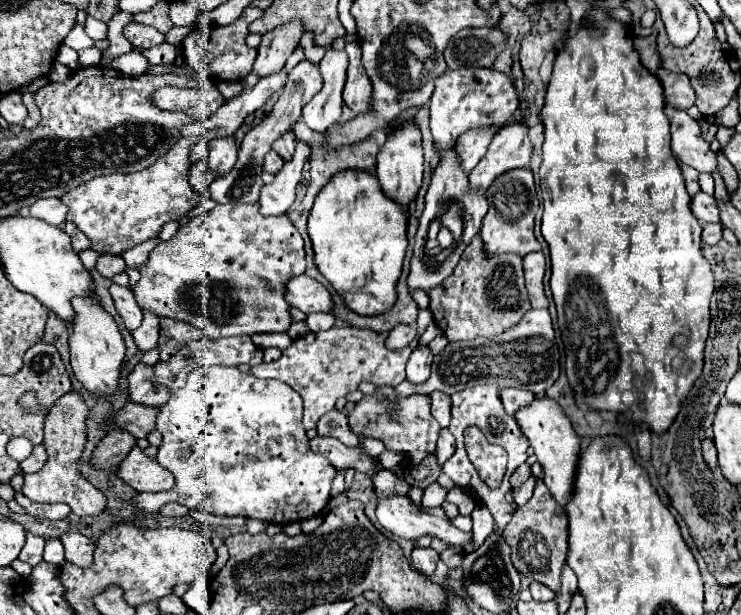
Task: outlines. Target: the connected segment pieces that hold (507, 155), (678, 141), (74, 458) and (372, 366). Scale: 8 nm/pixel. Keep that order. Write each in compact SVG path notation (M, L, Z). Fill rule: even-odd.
M510 122L498 130L488 146L488 152L470 172L470 190L488 190L492 180L514 168L528 168L532 154L532 142L528 128L520 122Z
M674 108L670 112L672 124L672 152L682 164L696 168L698 172L718 170L716 154L710 150L710 144L702 138L700 122L694 120L686 110Z
M76 392L64 394L48 410L44 418L44 442L42 442L48 452L48 462L44 464L42 470L34 474L24 474L22 492L32 502L40 502L40 504L64 502L78 516L92 516L104 510L104 504L106 504L104 494L98 488L94 488L78 470L84 446L86 446L86 416L88 416L88 408Z
M334 326L326 332L308 334L292 342L292 346L282 352L280 360L270 364L262 362L260 366L252 368L252 374L256 378L276 378L292 386L304 400L302 424L308 430L316 426L320 416L334 410L338 398L358 390L362 382L372 382L376 388L380 388L380 386L396 386L406 380L404 368L412 354L412 348L408 346L402 350L388 350L384 340L386 334L368 328Z

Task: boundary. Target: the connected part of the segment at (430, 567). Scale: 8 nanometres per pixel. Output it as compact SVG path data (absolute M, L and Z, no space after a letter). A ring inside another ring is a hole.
M414 544L414 550L412 550L412 566L416 570L420 570L426 576L432 576L434 568L436 568L436 562L438 562L438 552L434 552L432 548L422 548L422 546Z

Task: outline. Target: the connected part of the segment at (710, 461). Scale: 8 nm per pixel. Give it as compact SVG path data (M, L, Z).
M704 438L704 442L702 442L702 456L704 456L704 462L708 464L708 468L716 470L716 466L718 466L716 464L716 448L710 438Z

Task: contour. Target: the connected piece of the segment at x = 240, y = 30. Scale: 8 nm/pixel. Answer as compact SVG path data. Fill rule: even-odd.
M246 8L246 10L242 12L242 16L240 16L236 22L232 22L230 26L214 27L212 30L213 33L210 41L205 42L217 42L222 35L222 52L212 52L212 56L210 56L210 60L214 60L214 76L216 76L218 80L242 80L244 76L250 74L252 64L254 64L254 60L256 60L256 50L248 48L244 40L246 40L246 36L248 36L248 26L250 26L256 18L260 18L260 16L262 16L262 10L260 10L260 8Z

